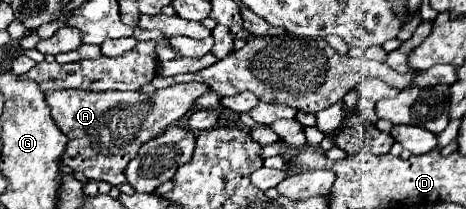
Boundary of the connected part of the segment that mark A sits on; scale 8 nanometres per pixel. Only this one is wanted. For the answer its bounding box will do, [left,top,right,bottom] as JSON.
[46,82,208,186]

